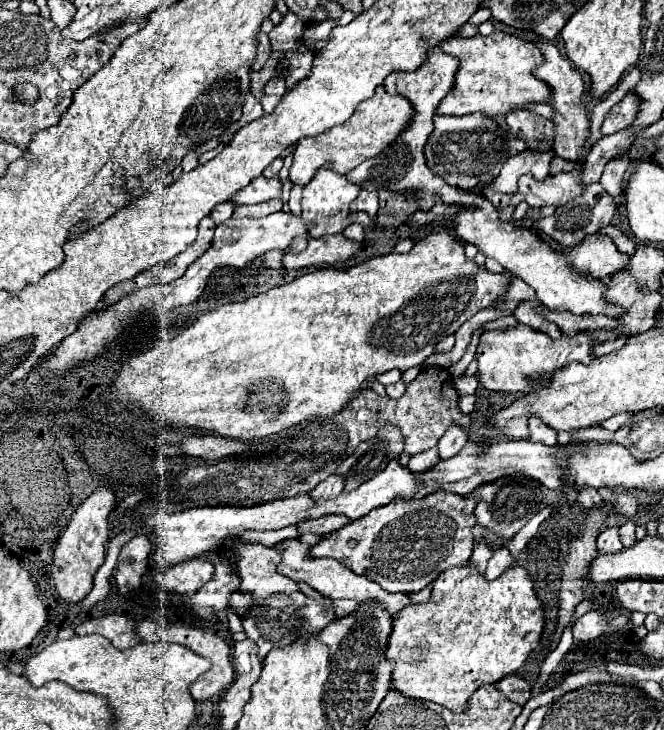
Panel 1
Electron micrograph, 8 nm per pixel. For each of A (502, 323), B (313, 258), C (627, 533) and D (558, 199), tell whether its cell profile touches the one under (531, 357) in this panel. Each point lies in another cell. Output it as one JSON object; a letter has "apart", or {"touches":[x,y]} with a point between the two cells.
{"A":{"touches":[500,330]},"B":"apart","C":"apart","D":"apart"}

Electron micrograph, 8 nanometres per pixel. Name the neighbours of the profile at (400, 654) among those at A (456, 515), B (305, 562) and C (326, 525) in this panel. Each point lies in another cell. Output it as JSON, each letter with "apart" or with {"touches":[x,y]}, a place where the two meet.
{"A":{"touches":[447,569]},"B":{"touches":[400,610]},"C":"apart"}

